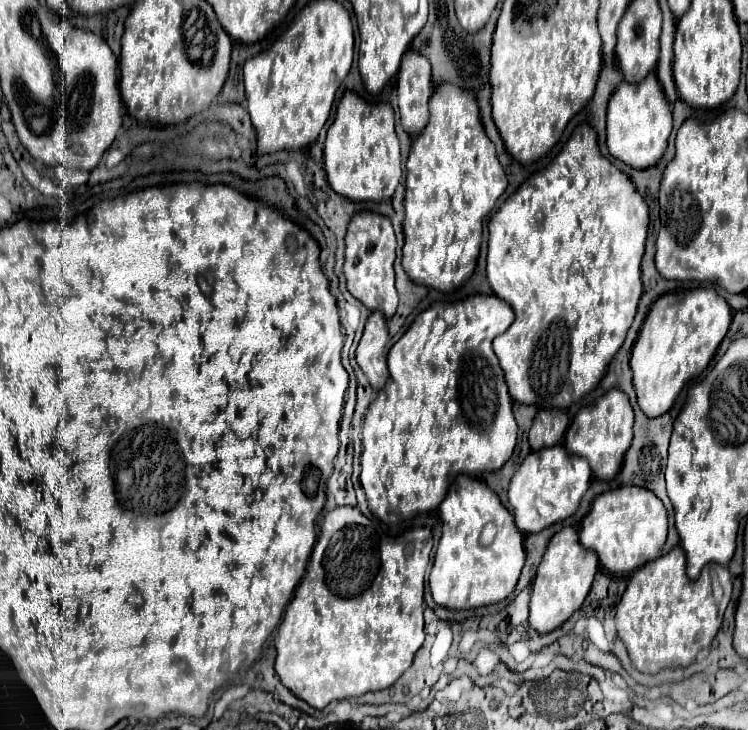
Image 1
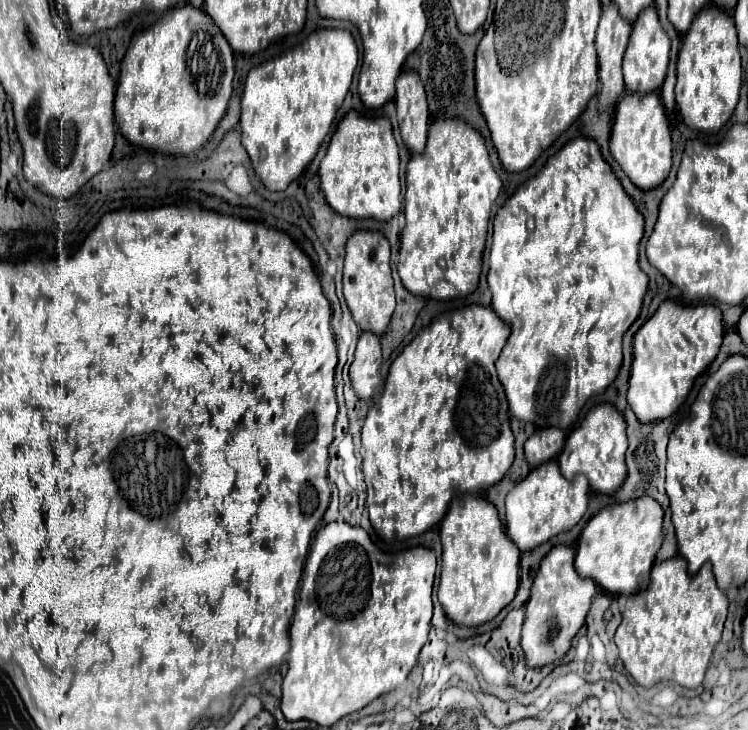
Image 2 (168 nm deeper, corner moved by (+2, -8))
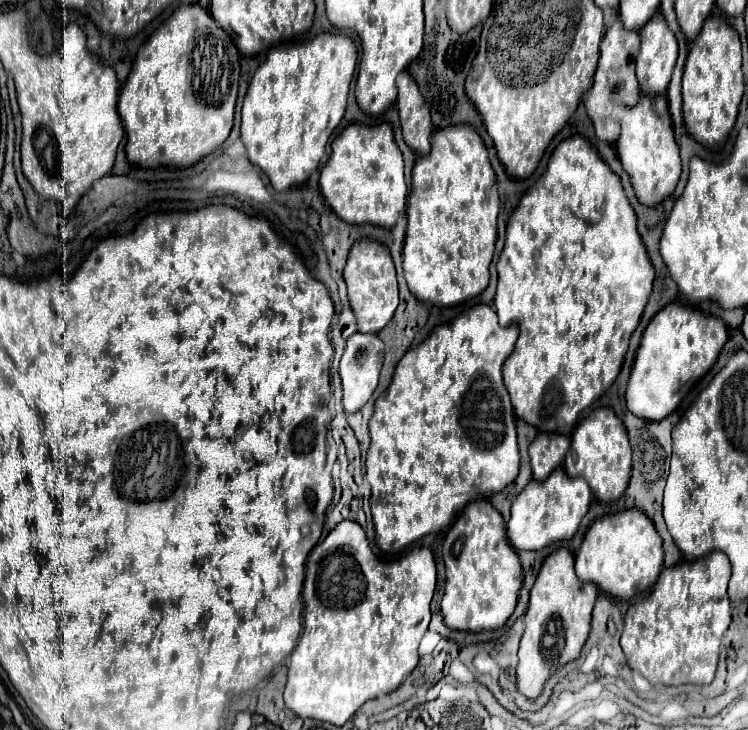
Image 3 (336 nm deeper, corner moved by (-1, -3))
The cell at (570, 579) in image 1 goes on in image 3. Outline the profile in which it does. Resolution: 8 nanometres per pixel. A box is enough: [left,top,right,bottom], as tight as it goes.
[516,548,598,702]

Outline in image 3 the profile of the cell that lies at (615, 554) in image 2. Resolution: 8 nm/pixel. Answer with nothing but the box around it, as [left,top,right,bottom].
[576,508,664,600]

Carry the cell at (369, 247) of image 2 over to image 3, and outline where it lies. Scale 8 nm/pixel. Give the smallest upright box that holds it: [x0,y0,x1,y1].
[344,238,398,334]

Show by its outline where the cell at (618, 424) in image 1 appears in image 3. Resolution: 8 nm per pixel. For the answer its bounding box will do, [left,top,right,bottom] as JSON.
[564,408,632,502]

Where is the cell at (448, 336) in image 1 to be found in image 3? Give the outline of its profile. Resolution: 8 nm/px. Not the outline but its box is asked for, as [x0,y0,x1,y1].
[366,304,518,552]

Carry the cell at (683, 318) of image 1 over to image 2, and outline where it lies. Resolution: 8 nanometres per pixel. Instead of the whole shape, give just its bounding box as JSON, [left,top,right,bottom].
[627,301,723,423]

